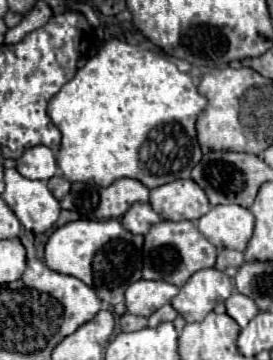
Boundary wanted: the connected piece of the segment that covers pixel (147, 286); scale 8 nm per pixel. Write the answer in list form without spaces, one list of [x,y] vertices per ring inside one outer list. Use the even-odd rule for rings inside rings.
[[[135,281],[125,291],[125,305],[127,311],[133,315],[149,317],[157,309],[161,309],[165,303],[169,303],[175,293],[179,293],[179,287],[167,283],[167,281]]]

